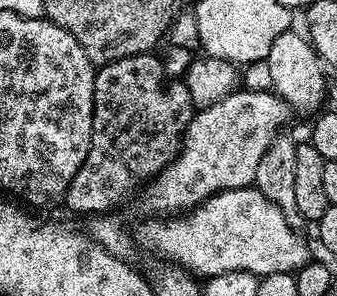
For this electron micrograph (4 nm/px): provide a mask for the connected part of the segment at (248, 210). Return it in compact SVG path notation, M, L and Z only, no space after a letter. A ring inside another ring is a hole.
M245 186L239 190L225 190L213 194L210 198L194 207L185 216L154 216L151 222L142 226L142 238L150 250L156 250L168 258L168 262L189 270L202 280L209 280L228 272L248 271L255 276L272 272L296 272L311 261L310 246L290 227L287 211L282 210L264 196L254 186Z

